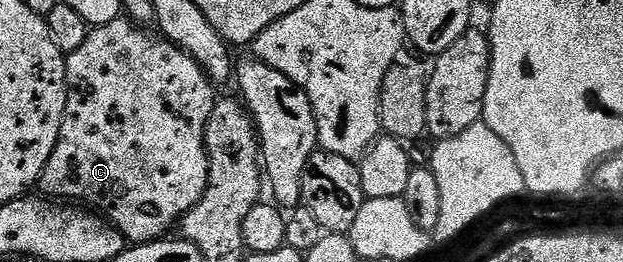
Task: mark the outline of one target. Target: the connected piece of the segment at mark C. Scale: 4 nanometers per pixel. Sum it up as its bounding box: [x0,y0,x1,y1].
[38,17,217,244]

